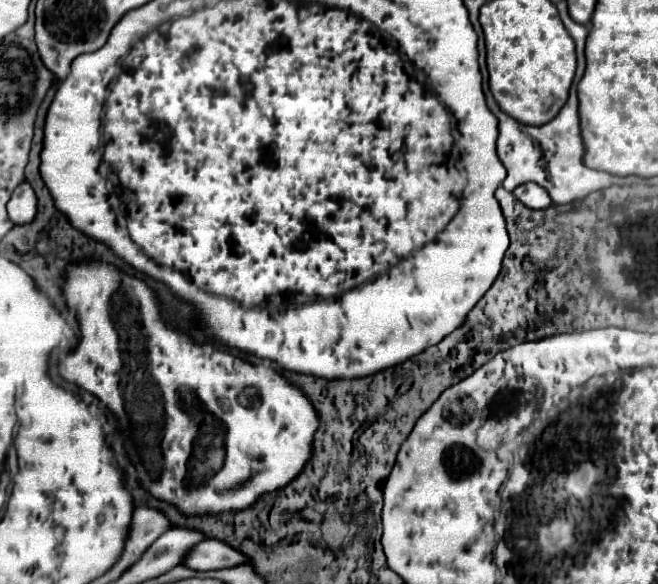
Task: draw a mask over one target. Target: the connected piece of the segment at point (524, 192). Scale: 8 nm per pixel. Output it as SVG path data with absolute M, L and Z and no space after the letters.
M526 183L514 189L514 195L530 209L546 209L552 205L552 199L544 187L538 183Z

